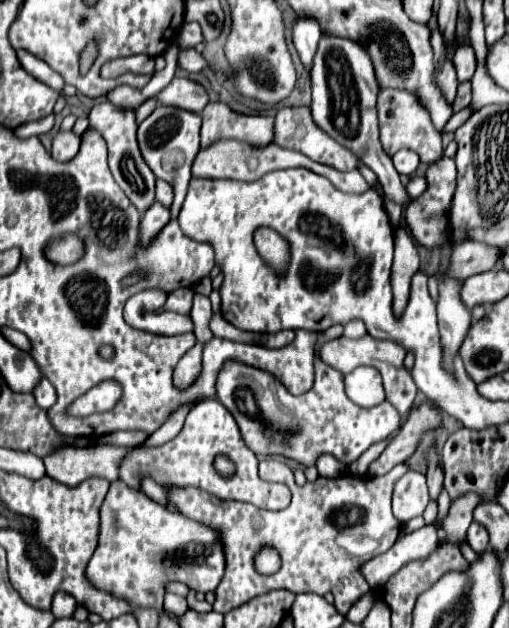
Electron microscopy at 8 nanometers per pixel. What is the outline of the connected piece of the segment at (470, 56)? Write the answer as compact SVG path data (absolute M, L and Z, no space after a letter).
M459 43L455 57L453 57L453 65L457 71L459 81L467 81L473 77L475 67L477 67L477 59L475 59L475 51L469 43Z

